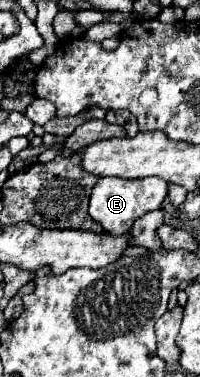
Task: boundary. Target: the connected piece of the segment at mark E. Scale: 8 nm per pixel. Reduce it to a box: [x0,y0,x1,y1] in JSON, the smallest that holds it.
[89,176,167,236]

